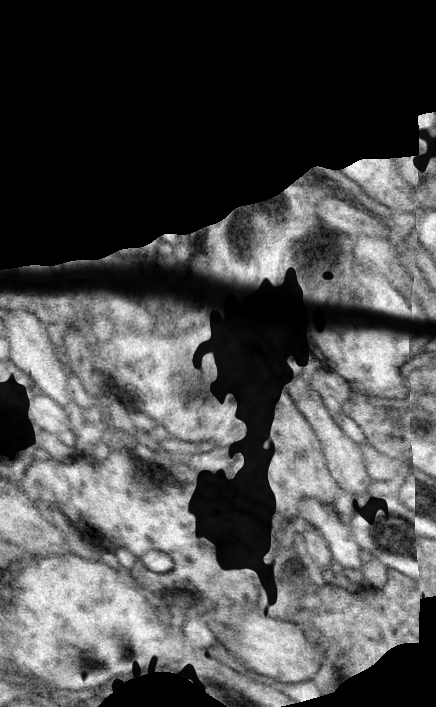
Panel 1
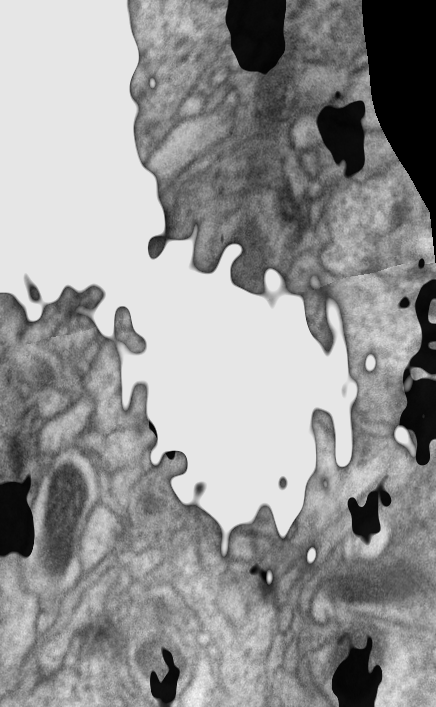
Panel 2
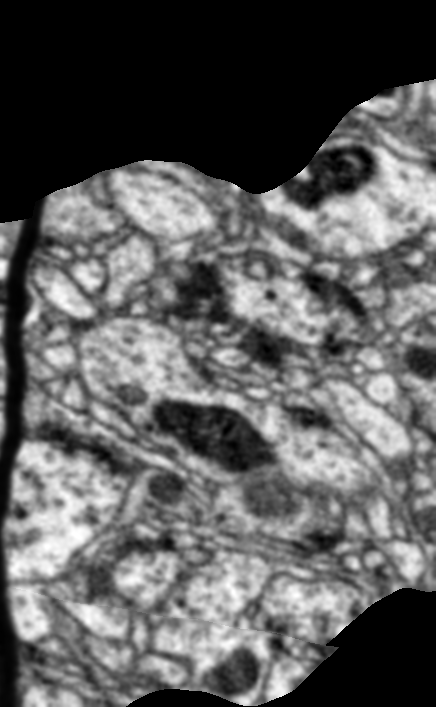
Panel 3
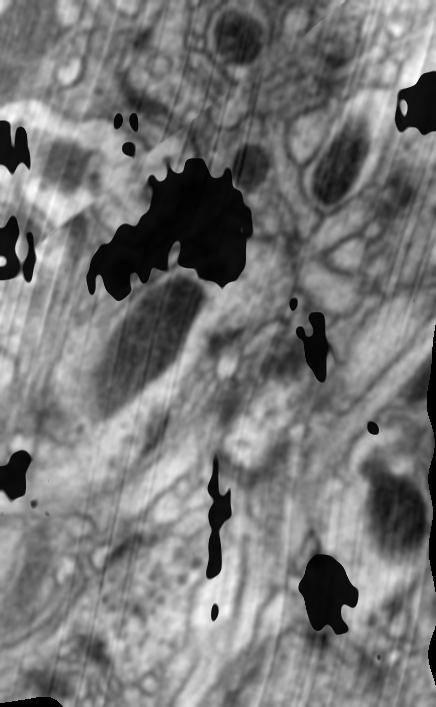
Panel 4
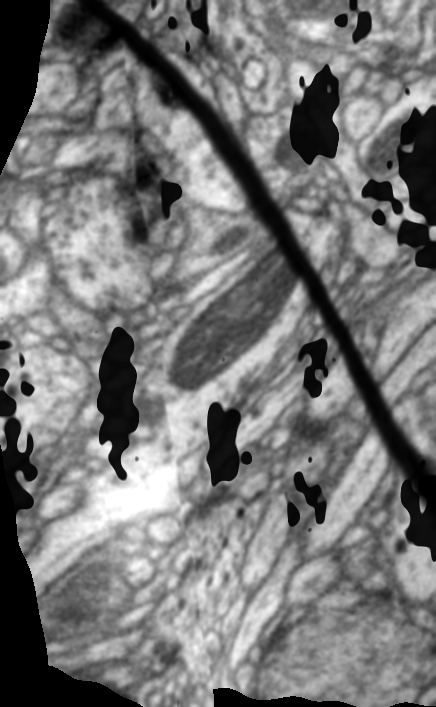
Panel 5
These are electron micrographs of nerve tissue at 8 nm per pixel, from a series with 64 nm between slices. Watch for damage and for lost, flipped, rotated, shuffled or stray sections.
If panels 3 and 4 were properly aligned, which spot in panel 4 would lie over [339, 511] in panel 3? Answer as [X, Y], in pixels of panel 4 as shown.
[66, 441]

